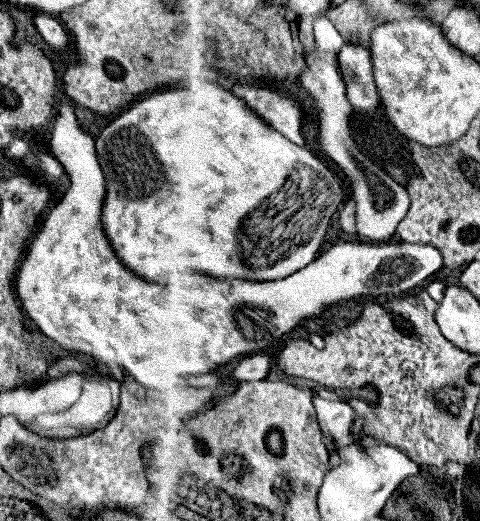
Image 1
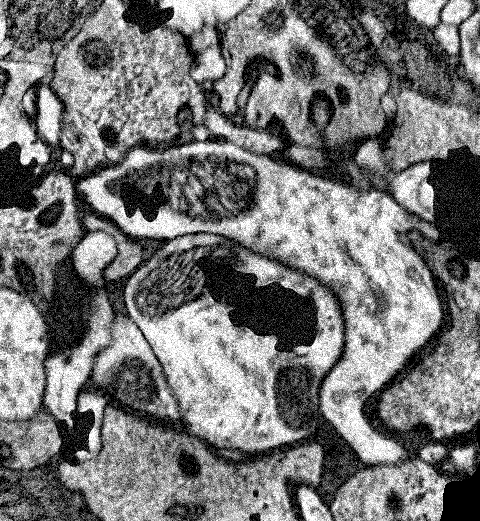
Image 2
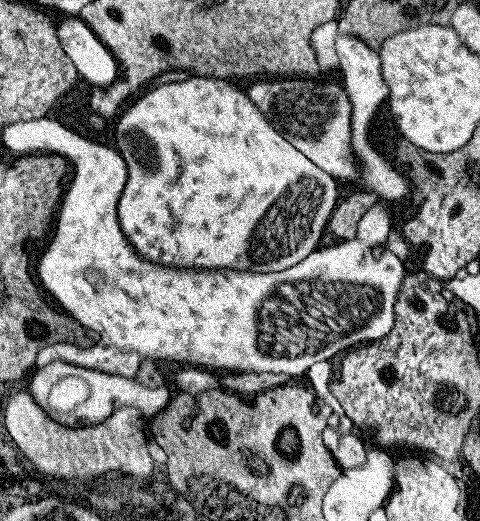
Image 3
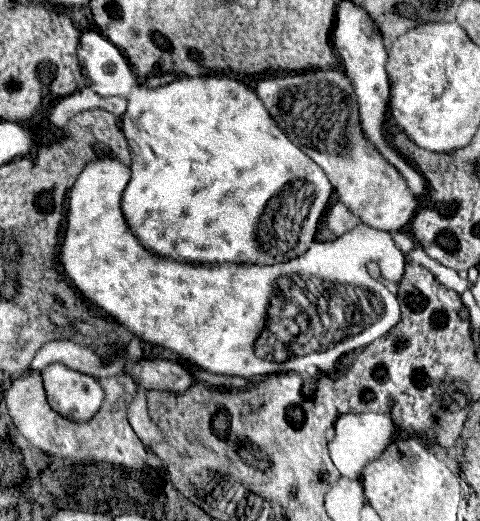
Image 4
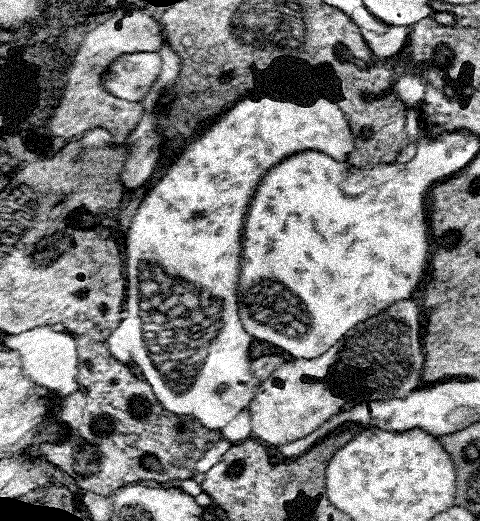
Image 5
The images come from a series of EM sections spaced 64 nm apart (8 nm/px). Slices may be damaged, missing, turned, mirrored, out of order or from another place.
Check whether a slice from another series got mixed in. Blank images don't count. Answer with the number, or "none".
none

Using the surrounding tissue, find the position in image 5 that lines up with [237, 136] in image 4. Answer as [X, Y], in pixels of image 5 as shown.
[364, 272]

